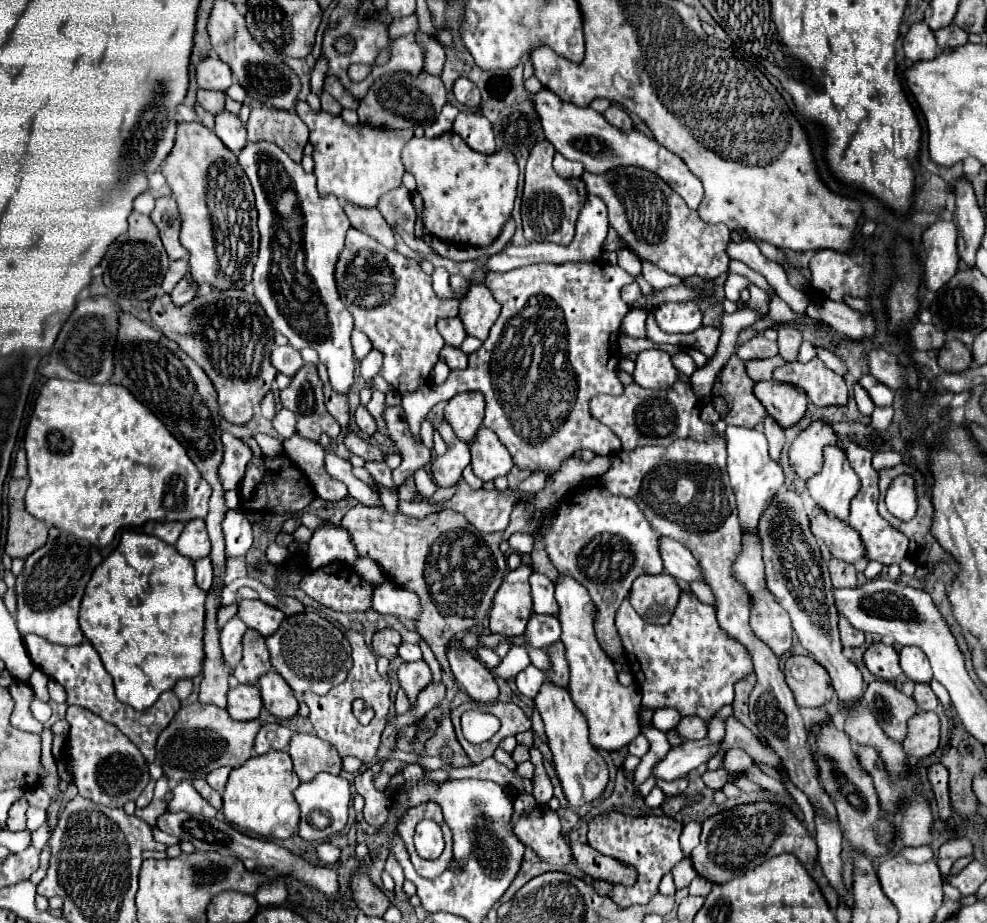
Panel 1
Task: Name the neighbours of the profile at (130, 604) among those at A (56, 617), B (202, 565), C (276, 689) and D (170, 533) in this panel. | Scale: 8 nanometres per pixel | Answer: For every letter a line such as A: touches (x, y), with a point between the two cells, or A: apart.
A: touches (82, 598)
B: touches (195, 578)
C: apart
D: touches (158, 537)

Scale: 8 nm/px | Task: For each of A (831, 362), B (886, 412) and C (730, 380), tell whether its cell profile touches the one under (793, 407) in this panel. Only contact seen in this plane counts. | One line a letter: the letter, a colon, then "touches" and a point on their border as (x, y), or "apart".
A: apart
B: apart
C: touches (758, 399)

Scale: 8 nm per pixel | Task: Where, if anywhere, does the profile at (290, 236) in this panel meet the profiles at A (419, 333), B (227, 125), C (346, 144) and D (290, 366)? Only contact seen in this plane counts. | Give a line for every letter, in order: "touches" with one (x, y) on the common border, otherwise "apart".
A: touches (335, 281)
B: touches (242, 148)
C: touches (321, 193)
D: touches (294, 347)

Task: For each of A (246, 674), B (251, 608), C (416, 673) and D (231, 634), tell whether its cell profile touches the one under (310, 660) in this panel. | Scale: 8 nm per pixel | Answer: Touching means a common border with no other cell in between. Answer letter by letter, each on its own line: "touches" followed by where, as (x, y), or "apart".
A: touches (268, 653)
B: touches (276, 628)
C: apart
D: apart

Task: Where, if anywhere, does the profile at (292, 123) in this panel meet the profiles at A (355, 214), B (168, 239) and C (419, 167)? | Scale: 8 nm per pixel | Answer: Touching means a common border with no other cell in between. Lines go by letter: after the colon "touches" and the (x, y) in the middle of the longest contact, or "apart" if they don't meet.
A: apart
B: apart
C: apart

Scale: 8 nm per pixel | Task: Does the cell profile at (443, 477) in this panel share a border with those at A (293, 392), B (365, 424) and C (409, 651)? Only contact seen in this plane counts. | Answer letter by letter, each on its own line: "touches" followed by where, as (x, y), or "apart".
A: apart
B: apart
C: apart

